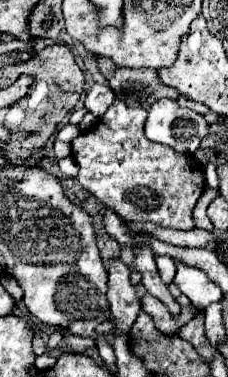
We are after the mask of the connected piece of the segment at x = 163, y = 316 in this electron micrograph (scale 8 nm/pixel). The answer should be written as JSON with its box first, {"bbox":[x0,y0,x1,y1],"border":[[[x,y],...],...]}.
{"bbox":[142,294,196,334],"border":[[[146,294],[146,296],[144,296],[142,308],[144,308],[144,312],[148,312],[148,314],[152,316],[156,328],[158,328],[162,334],[172,334],[172,332],[176,332],[180,326],[184,326],[184,324],[196,314],[196,308],[184,308],[182,314],[180,314],[180,318],[172,320],[172,316],[168,314],[168,308],[166,308],[160,300],[156,300],[152,294]]]}

